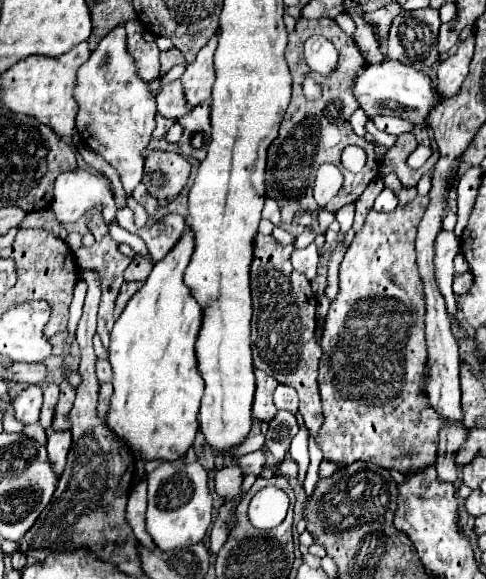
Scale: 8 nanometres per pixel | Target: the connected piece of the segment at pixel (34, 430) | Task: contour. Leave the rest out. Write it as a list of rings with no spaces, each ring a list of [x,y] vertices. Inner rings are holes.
[[[35,422],[31,426],[25,426],[23,434],[29,436],[29,438],[33,438],[33,440],[37,440],[37,442],[41,442],[41,444],[47,444],[47,432],[43,430],[43,426],[39,422]]]

